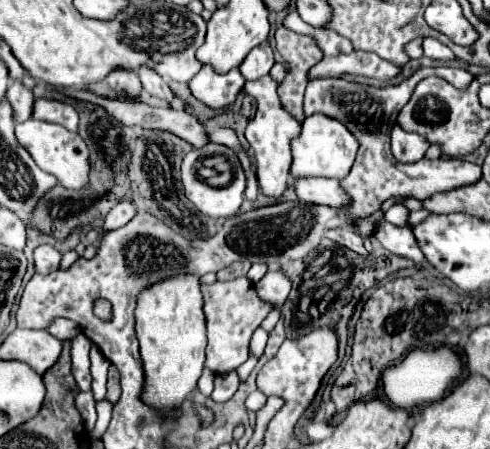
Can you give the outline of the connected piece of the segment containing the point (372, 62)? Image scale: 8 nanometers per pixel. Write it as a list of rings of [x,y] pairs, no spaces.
[[[353,50],[351,54],[341,54],[341,56],[325,56],[321,62],[317,62],[309,78],[335,78],[341,74],[363,74],[363,76],[373,76],[379,80],[389,80],[399,72],[399,66],[393,66],[391,62],[379,58],[373,52],[363,52],[363,50]]]

